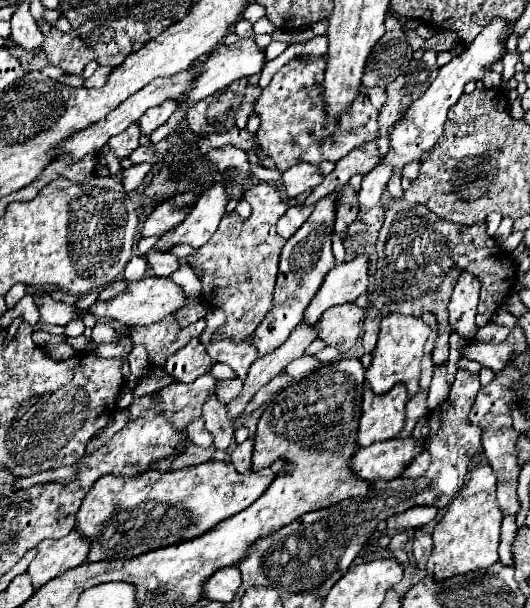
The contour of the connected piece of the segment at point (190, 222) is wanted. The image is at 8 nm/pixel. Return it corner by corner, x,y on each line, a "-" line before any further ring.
213,183
209,189
205,189
201,193
191,215
179,227
161,235
161,239
157,241
155,247
159,251
169,251
175,245
187,243
193,249
199,249
217,231
219,221
225,215
225,207
229,201
231,201
231,197
225,193
225,187
219,183

